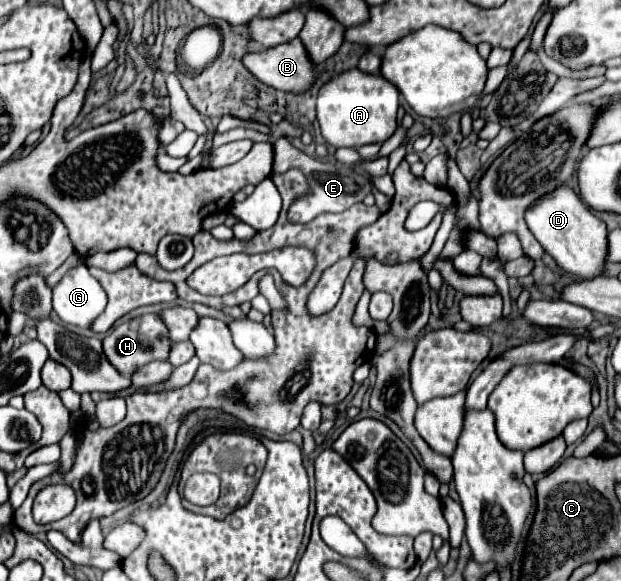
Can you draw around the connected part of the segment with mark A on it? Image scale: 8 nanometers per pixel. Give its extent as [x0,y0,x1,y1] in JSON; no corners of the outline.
[318,69,398,147]

